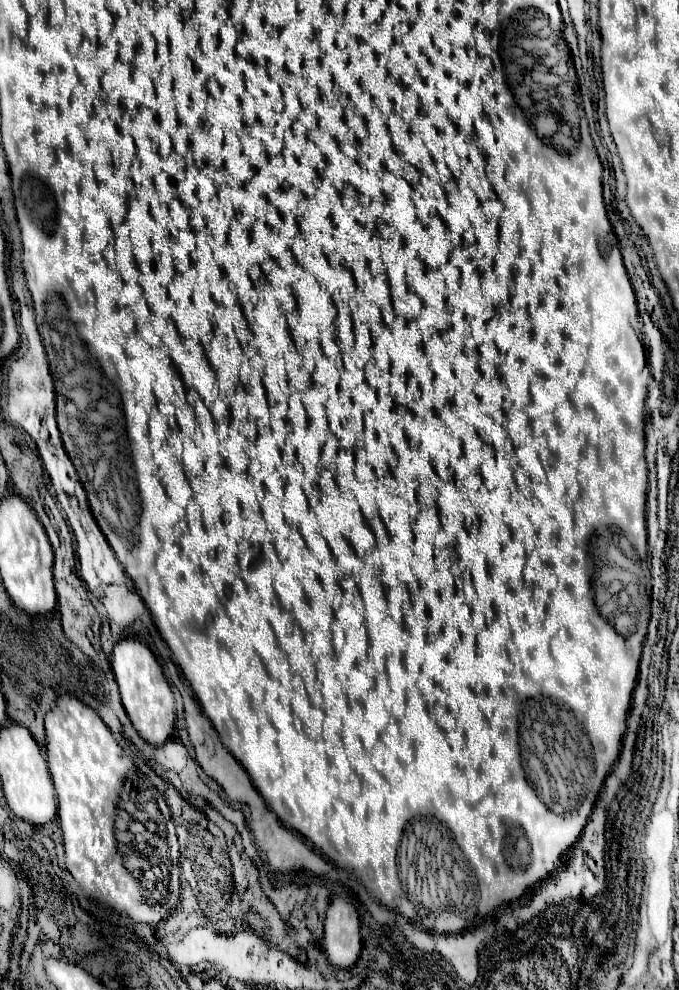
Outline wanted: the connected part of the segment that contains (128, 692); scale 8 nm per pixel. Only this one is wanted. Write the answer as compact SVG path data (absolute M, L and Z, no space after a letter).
M121 639L113 649L111 671L119 685L121 703L125 707L133 727L137 729L137 733L153 747L159 747L165 741L169 741L175 731L173 691L169 687L159 663L155 661L155 655L149 651L149 647L139 643L137 639Z

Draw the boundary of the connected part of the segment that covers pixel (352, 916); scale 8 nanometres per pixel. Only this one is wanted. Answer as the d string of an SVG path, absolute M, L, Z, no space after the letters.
M335 897L329 903L325 917L323 951L327 961L337 969L351 967L361 953L359 915L357 909L343 897Z

